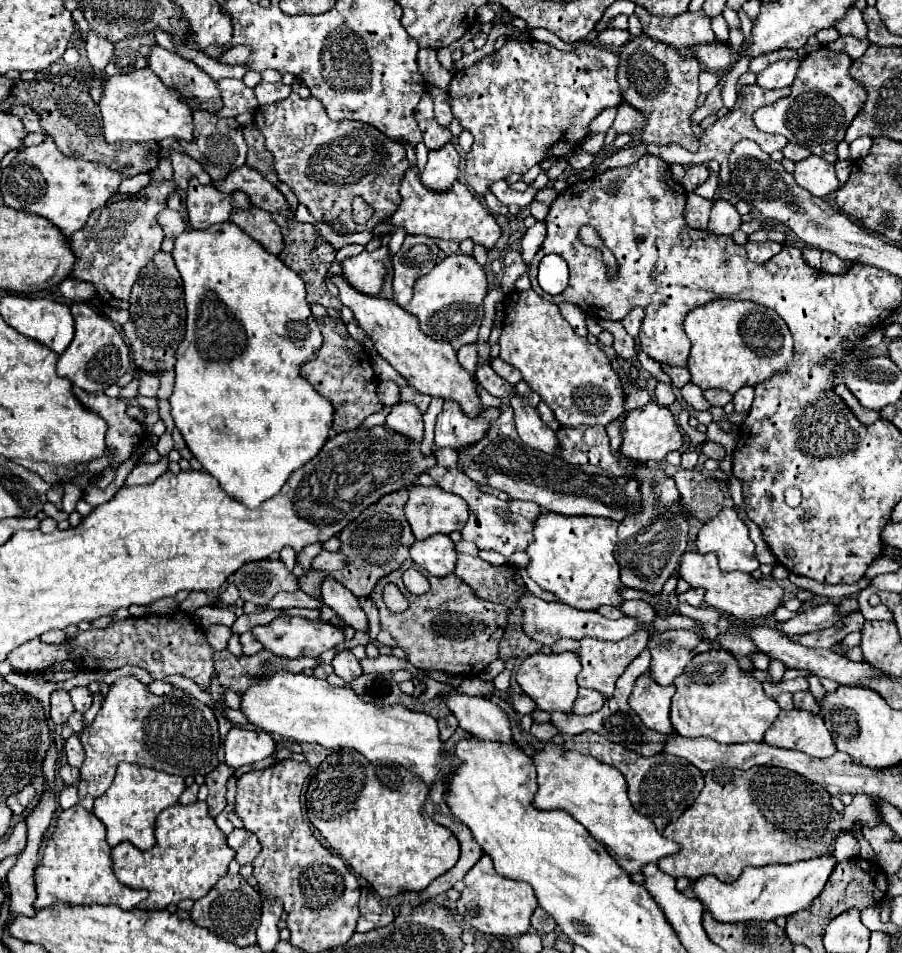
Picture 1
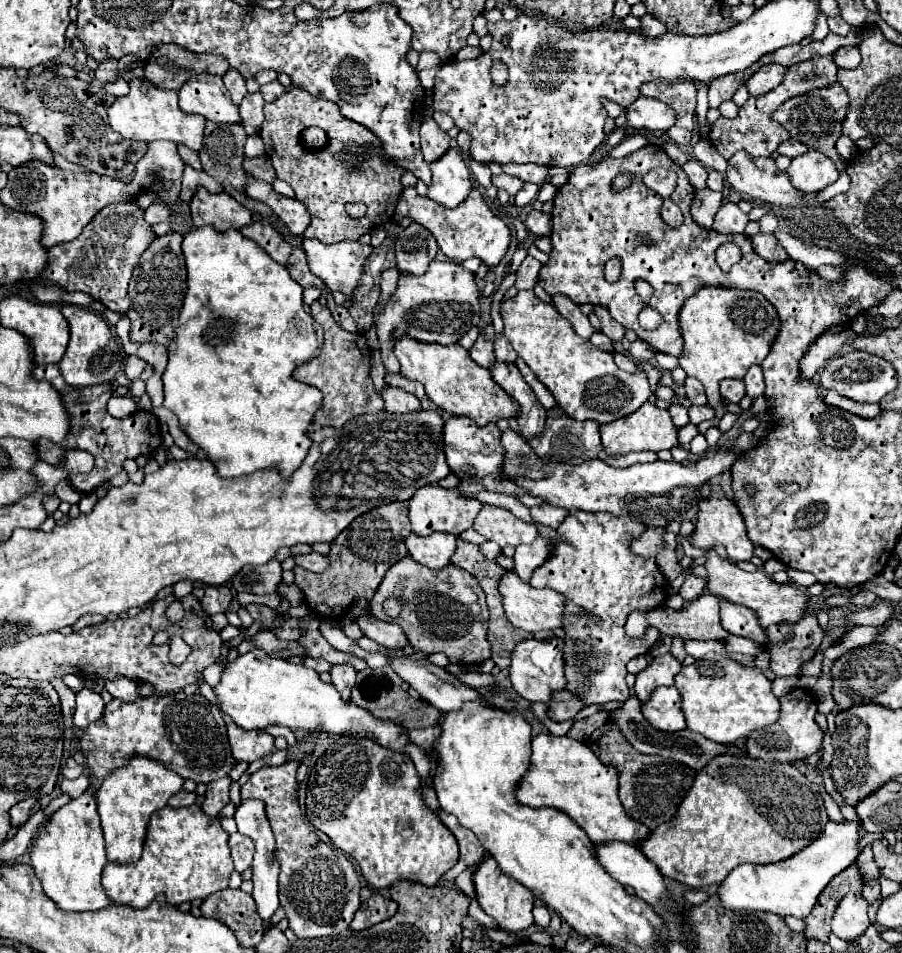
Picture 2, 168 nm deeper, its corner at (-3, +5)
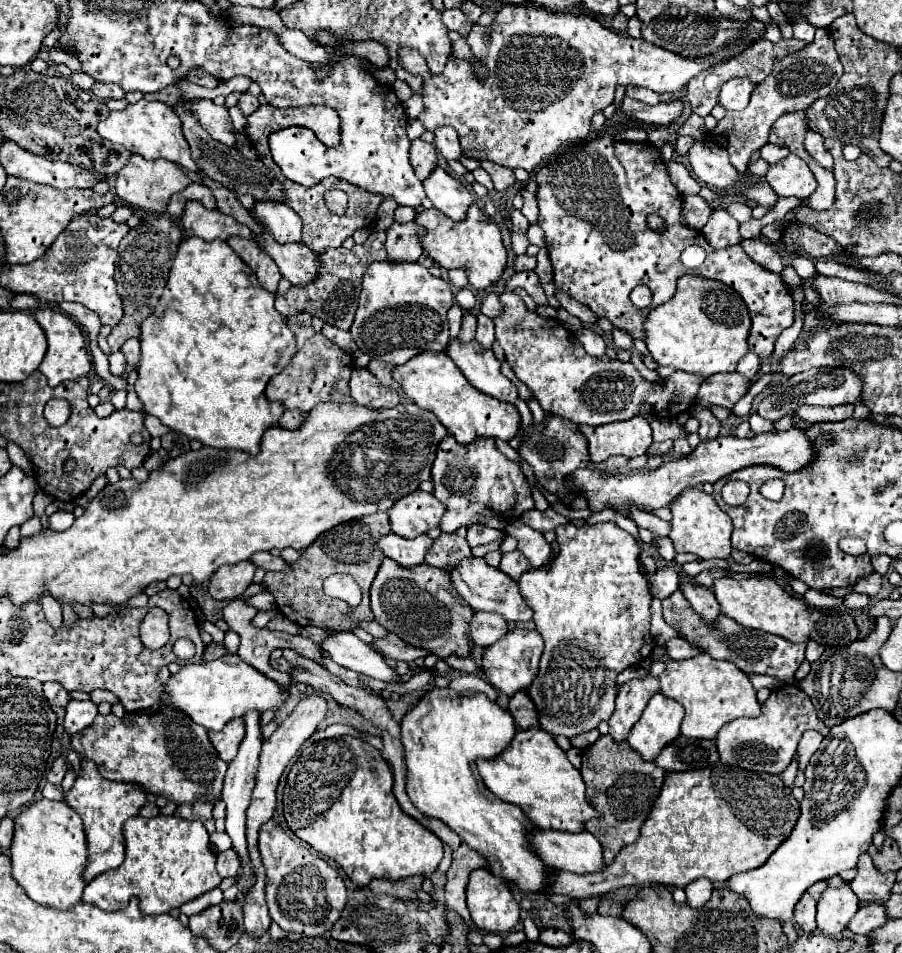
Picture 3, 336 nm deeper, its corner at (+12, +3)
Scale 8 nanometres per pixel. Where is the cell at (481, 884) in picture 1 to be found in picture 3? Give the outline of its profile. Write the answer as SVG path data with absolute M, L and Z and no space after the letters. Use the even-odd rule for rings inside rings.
M476 869L466 887L468 911L474 925L488 933L508 933L520 919L520 907L506 881L488 869Z

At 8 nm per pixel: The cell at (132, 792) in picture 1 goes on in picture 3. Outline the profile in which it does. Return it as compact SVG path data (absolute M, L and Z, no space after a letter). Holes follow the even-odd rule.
M82 759L82 775L66 793L64 801L82 817L82 823L84 823L86 845L88 845L88 869L84 869L84 881L90 883L100 873L120 867L124 861L122 823L134 817L140 811L140 807L146 803L144 789L130 783L102 779L98 773L98 767L92 761Z

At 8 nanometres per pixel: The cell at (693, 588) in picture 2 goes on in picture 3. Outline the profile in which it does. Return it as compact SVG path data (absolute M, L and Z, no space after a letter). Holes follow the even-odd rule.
M660 567L652 577L650 577L650 593L658 599L666 599L678 589L678 573L672 567Z

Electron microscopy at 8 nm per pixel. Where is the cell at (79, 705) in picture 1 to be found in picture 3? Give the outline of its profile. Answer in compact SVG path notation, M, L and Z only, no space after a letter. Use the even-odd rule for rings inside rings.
M70 701L66 707L66 717L64 717L64 729L66 733L74 735L82 729L86 729L94 717L98 715L98 707L92 701Z

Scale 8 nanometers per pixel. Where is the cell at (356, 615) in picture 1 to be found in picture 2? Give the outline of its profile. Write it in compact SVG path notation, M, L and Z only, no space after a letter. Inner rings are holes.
M361 615L355 619L355 623L361 627L361 631L377 641L379 645L391 647L391 649L399 649L407 645L407 637L403 633L403 629L395 623L387 623L387 621L379 621L377 617L369 617L369 615Z

